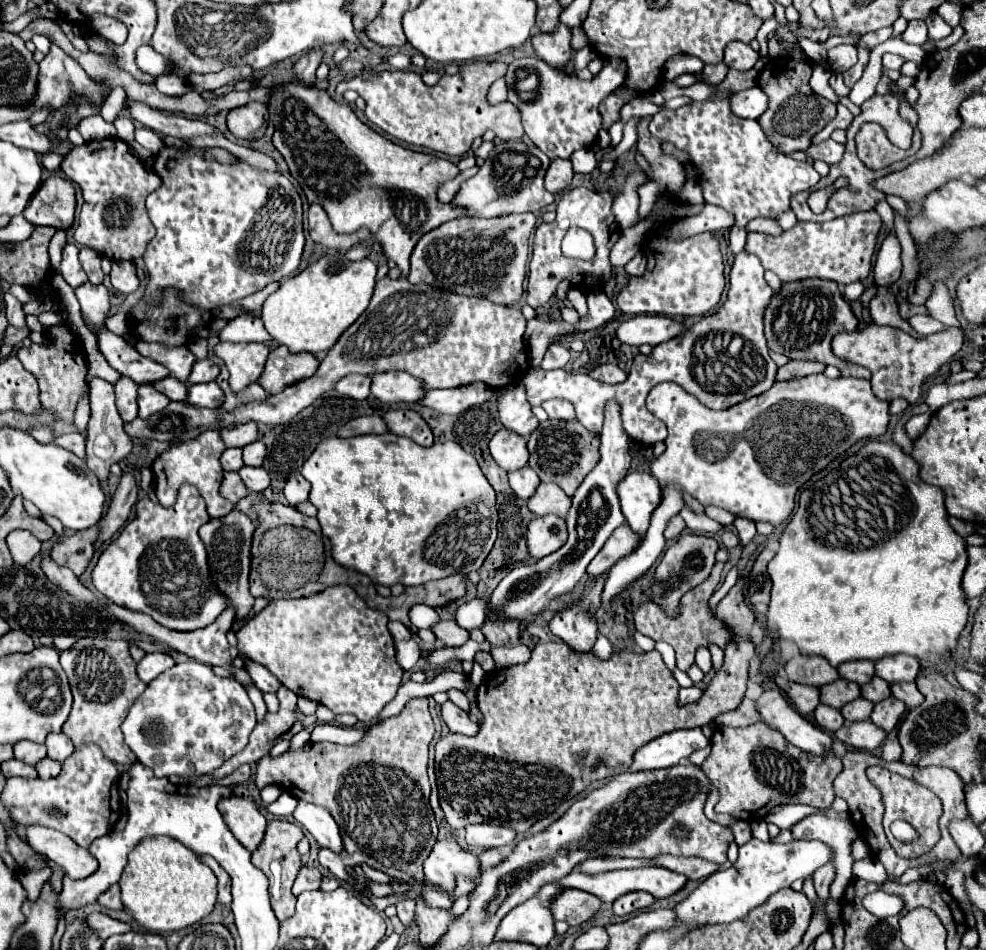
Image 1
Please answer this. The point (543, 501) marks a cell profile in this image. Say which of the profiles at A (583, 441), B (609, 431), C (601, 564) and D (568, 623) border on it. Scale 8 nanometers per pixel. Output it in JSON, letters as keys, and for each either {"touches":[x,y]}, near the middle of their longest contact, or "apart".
{"A":{"touches":[559,487]},"B":{"touches":[569,507]},"C":"apart","D":"apart"}

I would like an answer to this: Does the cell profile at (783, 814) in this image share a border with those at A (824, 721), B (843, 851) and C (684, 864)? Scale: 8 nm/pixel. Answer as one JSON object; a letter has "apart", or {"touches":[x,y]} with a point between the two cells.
{"A":"apart","B":{"touches":[802,819]},"C":"apart"}

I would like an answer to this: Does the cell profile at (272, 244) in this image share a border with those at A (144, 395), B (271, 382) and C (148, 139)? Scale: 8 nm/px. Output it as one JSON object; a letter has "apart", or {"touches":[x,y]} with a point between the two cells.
{"A":"apart","B":"apart","C":{"touches":[159,150]}}

